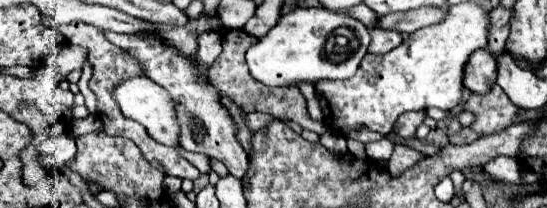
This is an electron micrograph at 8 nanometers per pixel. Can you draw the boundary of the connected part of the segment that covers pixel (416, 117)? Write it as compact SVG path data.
M417 110L417 112L407 112L399 116L399 122L395 122L395 132L399 136L415 136L415 130L419 124L423 124L423 120L427 118L425 110Z

